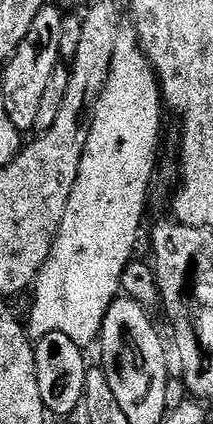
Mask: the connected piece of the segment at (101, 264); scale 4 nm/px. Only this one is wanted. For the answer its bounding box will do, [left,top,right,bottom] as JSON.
[26,40,162,348]

